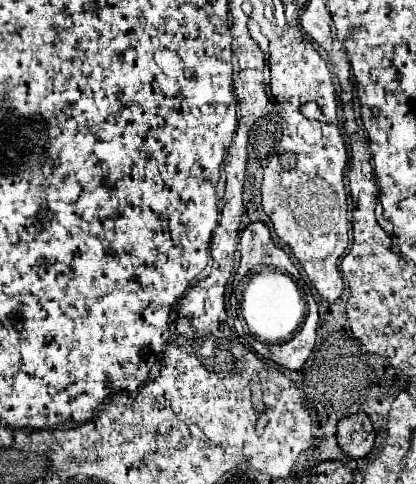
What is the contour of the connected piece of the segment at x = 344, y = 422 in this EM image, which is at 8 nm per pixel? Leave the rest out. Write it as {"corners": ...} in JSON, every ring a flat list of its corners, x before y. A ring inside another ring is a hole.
{"corners":[[356,412,352,416,342,418,338,422,336,440,346,456,354,460,364,458,374,446,374,428,370,418,364,412]]}

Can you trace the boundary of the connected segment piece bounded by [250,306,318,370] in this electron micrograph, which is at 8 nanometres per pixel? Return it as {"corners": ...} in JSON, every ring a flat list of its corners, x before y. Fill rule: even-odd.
{"corners":[[308,306,308,314,292,340,280,346,262,346,260,342,250,342,250,344,262,358,268,358,290,370,300,370,314,348,316,324,318,324,318,310,316,306]]}

